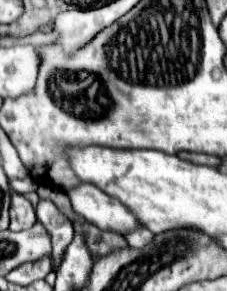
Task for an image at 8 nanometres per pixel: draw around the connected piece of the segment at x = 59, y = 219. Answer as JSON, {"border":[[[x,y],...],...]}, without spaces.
{"border":[[[50,200],[38,202],[36,216],[46,226],[46,230],[52,234],[52,252],[54,252],[54,266],[56,266],[56,262],[60,262],[68,242],[74,236],[72,222]]]}

